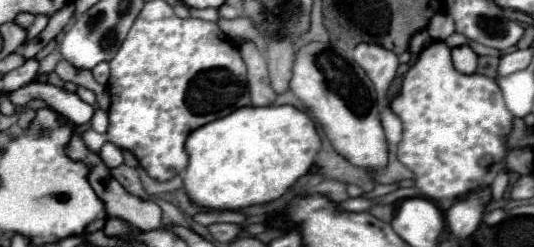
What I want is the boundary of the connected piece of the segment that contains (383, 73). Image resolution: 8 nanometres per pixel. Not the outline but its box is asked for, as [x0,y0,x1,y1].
[354,44,398,110]

